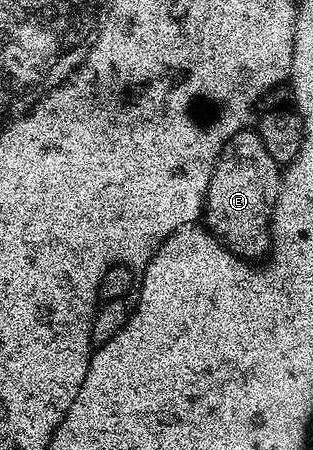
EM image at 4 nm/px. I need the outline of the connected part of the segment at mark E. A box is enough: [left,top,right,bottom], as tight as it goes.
[202,130,281,261]

